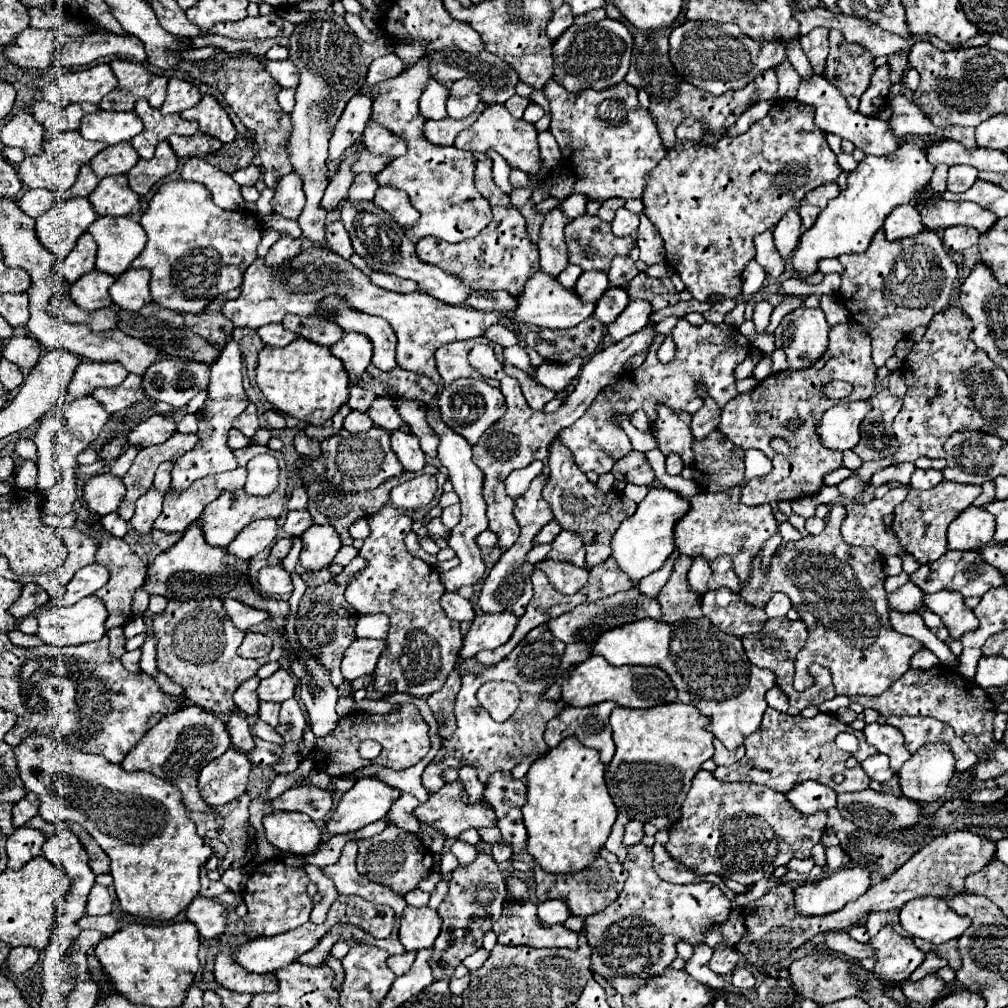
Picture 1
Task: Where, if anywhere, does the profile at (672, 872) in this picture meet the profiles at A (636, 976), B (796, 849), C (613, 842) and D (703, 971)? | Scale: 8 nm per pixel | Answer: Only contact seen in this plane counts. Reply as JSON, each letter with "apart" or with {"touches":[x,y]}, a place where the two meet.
{"A":{"touches":[689,883]},"B":{"touches":[689,868]},"C":"apart","D":"apart"}

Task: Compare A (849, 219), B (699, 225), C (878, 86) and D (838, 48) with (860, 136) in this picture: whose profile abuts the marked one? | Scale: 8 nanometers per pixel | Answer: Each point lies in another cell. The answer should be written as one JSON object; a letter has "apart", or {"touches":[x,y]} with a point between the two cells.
{"A":{"touches":[887,153]},"B":{"touches":[813,115]},"C":{"touches":[866,114]},"D":{"touches":[839,92]}}

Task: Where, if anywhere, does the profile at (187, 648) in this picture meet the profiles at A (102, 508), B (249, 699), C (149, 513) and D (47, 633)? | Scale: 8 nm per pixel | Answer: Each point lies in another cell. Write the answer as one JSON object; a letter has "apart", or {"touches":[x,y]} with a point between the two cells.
{"A":"apart","B":{"touches":[236,690]},"C":"apart","D":"apart"}

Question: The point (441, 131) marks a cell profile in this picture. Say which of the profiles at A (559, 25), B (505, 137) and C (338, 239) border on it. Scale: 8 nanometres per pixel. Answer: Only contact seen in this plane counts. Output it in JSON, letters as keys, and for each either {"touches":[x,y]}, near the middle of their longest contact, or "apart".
{"A":"apart","B":{"touches":[471,124]},"C":"apart"}

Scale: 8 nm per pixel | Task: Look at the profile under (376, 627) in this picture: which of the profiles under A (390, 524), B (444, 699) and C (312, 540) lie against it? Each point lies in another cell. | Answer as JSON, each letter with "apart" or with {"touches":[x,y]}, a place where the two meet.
{"A":{"touches":[383,614]},"B":"apart","C":"apart"}

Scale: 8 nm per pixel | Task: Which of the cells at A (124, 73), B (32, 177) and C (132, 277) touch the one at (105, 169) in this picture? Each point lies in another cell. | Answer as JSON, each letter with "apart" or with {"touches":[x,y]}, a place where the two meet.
{"A":"apart","B":{"touches":[97,153]},"C":"apart"}

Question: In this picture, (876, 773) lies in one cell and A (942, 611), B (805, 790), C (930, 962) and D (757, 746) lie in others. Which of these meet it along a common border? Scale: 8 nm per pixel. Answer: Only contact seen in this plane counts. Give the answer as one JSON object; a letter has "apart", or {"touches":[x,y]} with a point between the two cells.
{"A":"apart","B":"apart","C":"apart","D":{"touches":[863,769]}}

